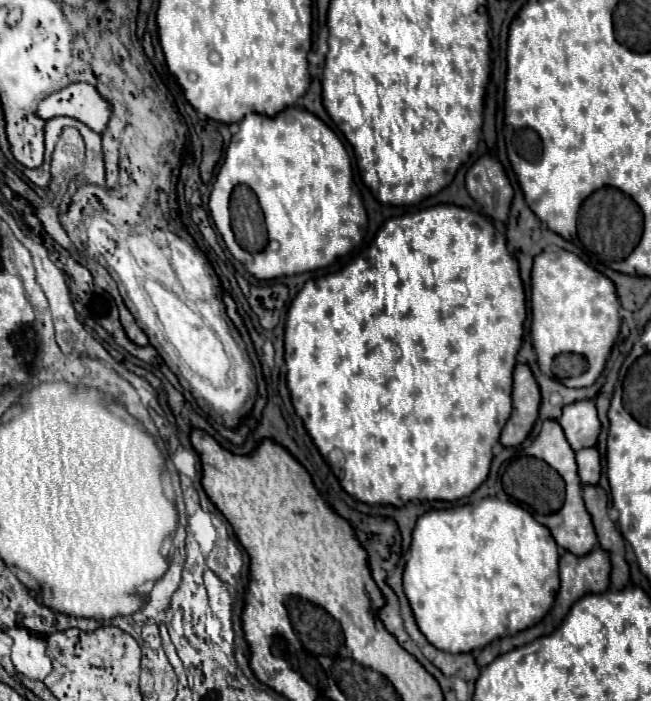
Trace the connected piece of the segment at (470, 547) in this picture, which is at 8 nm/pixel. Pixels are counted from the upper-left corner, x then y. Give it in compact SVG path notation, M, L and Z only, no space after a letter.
M483 499L477 505L429 511L417 519L403 571L403 589L421 633L433 647L447 653L471 653L495 639L517 635L545 617L559 591L557 561L557 543L549 529L539 525L527 509L509 501Z

